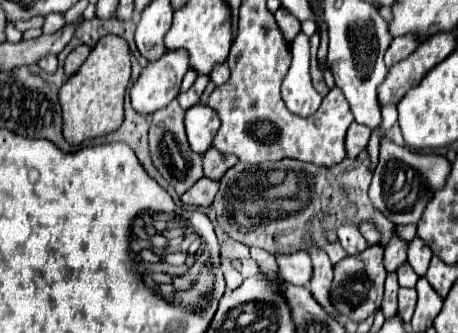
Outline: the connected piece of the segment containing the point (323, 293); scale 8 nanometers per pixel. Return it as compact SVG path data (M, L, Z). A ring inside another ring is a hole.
M312 248L312 264L314 264L314 274L310 280L310 294L314 296L314 300L330 314L330 316L338 316L338 310L334 308L334 304L330 302L330 284L332 284L332 264L326 256L326 252Z

